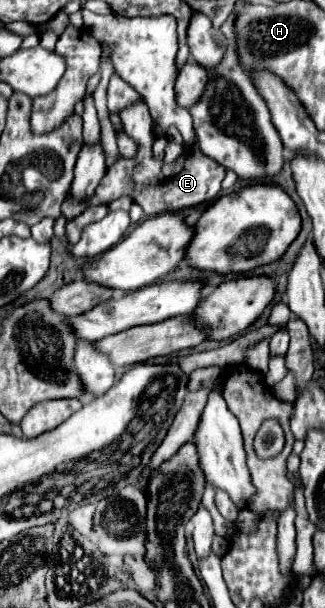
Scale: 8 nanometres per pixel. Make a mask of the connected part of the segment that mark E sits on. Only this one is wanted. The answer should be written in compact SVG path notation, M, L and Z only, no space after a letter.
M145 102L131 104L119 116L123 120L123 126L129 138L137 142L137 154L133 158L119 156L117 162L113 162L107 168L103 180L99 182L99 188L95 188L95 196L91 196L87 204L75 204L75 198L67 194L65 202L61 204L61 214L67 220L77 218L89 206L109 204L117 200L119 196L129 196L133 202L137 202L143 208L145 216L157 216L163 212L177 212L189 206L197 206L201 202L209 202L219 194L221 182L225 178L225 168L217 164L215 160L211 160L209 156L205 156L201 148L197 146L197 142L193 142L191 146L185 146L179 160L167 164L163 160L153 158L153 142L157 136L153 132L153 120L151 120L147 104Z

